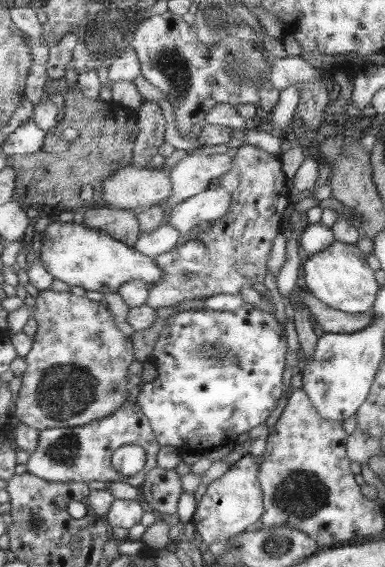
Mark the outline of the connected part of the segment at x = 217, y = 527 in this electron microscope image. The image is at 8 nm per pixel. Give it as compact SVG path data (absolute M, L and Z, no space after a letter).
M246 455L235 462L223 478L212 482L208 491L199 497L193 524L205 544L228 542L231 538L248 531L255 522L263 518L265 502L259 480L260 471L260 464L254 460L254 456Z

